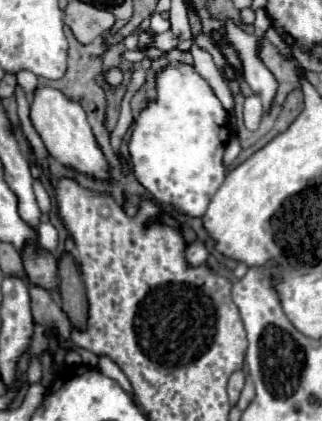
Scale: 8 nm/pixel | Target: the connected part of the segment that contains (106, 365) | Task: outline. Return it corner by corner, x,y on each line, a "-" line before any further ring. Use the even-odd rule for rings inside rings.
102,356
100,362
98,362
98,370
100,370
102,374
106,374
108,378
114,378
114,380
122,386
122,390
126,390
126,392
132,396
132,386
130,386
130,382
128,382
128,378
124,376
124,372
122,372
110,358

